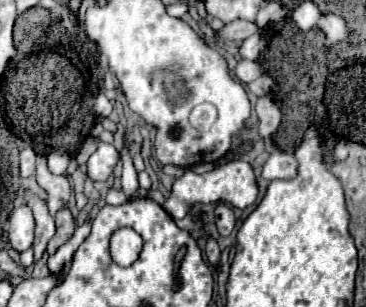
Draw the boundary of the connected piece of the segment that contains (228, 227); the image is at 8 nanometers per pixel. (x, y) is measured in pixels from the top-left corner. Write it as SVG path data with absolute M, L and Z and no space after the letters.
M218 202L214 214L216 214L216 226L218 226L220 236L230 236L230 232L232 232L234 226L236 226L234 210L232 210L230 206L226 206L224 202Z

